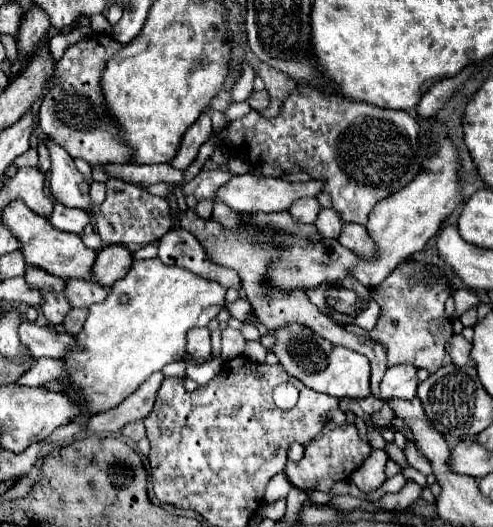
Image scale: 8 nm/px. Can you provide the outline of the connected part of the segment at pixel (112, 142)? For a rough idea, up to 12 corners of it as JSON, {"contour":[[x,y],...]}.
{"contour":[[105,34],[69,46],[39,128],[91,166],[133,162],[101,74],[123,46]]}

